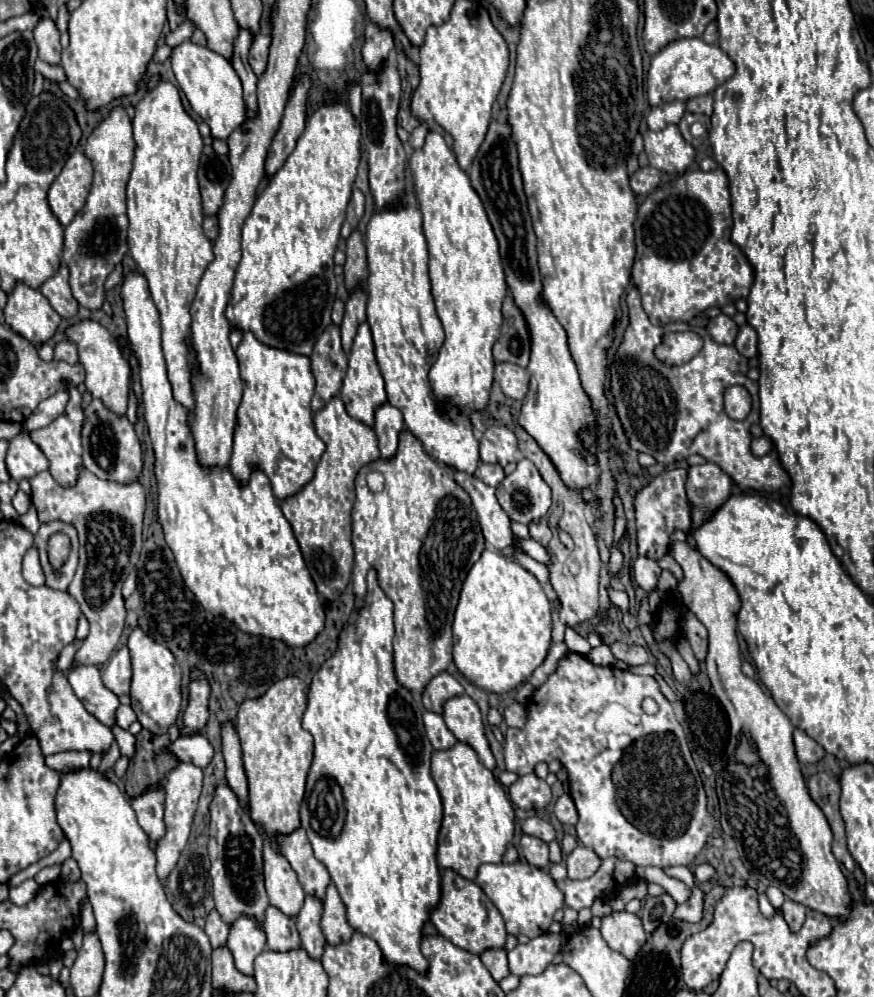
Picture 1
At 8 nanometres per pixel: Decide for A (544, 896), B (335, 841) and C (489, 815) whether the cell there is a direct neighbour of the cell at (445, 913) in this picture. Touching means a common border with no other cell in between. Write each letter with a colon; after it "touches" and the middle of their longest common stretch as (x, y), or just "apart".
A: touches (493, 905)
B: touches (439, 898)
C: touches (458, 874)

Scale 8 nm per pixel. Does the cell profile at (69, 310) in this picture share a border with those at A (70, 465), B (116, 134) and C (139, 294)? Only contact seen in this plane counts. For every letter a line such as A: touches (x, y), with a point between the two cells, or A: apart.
A: apart
B: touches (69, 284)
C: apart

